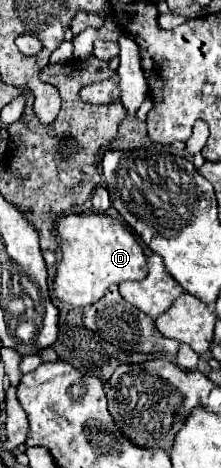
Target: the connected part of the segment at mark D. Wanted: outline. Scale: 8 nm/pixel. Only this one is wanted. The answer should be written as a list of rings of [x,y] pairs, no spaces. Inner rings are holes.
[[[102,213],[64,215],[58,221],[62,259],[56,267],[54,295],[74,307],[90,307],[104,297],[112,283],[140,281],[148,275],[146,255],[136,235],[124,223]]]

